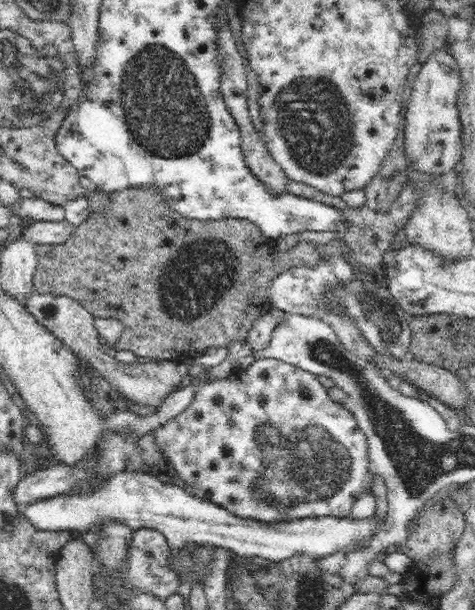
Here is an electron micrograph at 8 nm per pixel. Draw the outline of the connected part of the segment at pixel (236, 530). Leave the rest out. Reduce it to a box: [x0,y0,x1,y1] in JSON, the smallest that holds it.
[22,471,386,563]

